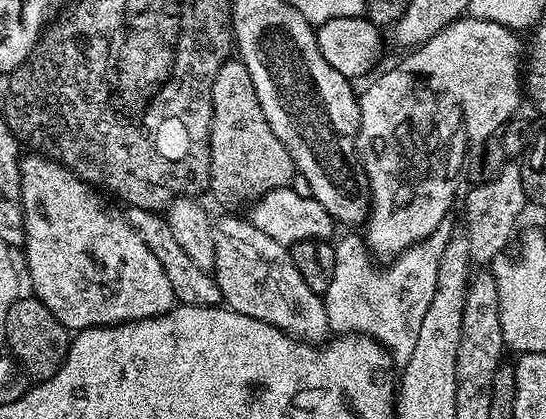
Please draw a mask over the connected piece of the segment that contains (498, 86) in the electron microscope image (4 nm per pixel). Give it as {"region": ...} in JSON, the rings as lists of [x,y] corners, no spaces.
{"region":[[[462,17],[456,19],[451,25],[447,25],[435,37],[431,37],[420,47],[412,48],[409,55],[402,63],[394,65],[390,71],[385,71],[369,88],[359,95],[361,105],[361,134],[357,136],[357,149],[359,152],[359,162],[364,170],[366,179],[369,180],[369,197],[371,206],[369,217],[363,227],[363,239],[368,250],[374,256],[389,255],[396,257],[408,251],[411,247],[416,247],[428,240],[429,235],[437,231],[437,226],[445,219],[445,214],[453,207],[453,198],[457,195],[456,179],[463,175],[463,168],[467,163],[467,156],[472,144],[481,143],[484,139],[492,139],[518,114],[523,103],[523,47],[521,51],[521,38],[518,32],[510,27],[499,25],[490,19],[474,19],[472,17]]]}

